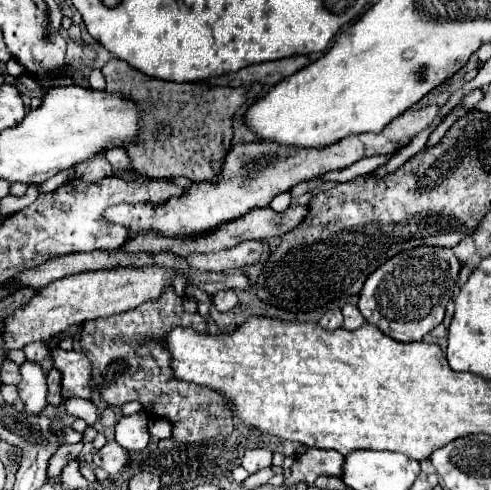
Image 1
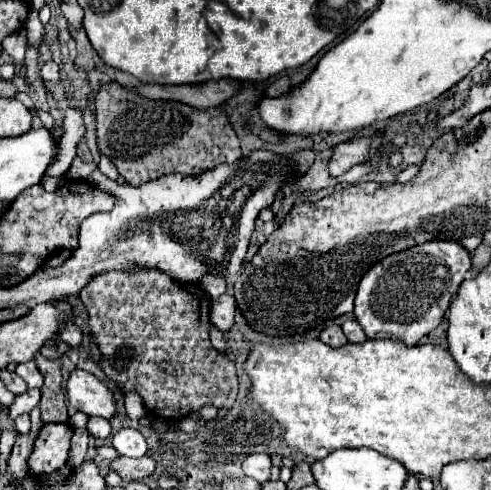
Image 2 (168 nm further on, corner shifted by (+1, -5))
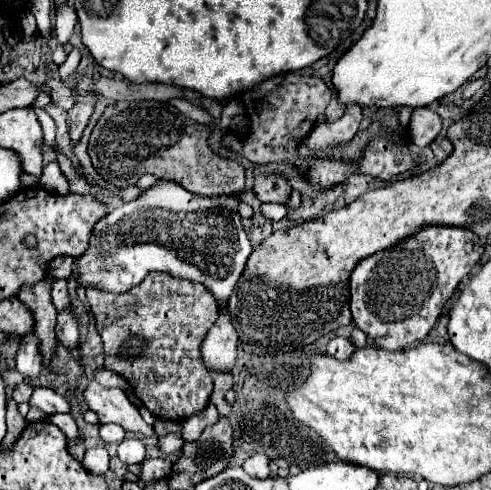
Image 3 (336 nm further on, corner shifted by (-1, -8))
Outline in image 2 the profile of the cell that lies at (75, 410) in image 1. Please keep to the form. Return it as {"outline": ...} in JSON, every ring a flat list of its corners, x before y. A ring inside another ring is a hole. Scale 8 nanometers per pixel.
{"outline":[[89,417,87,431,97,439,105,439,111,433,111,423,107,419,101,419,101,417]]}

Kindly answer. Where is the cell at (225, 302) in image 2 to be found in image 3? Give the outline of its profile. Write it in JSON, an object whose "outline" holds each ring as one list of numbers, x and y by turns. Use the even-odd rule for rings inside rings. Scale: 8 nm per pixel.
{"outline":[[221,310,217,322,201,342,201,360,207,370,233,372,237,360,237,332,231,326,227,310]]}

